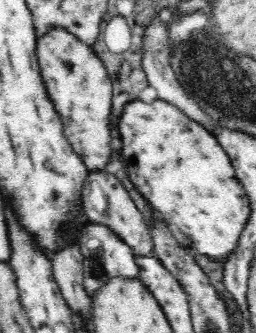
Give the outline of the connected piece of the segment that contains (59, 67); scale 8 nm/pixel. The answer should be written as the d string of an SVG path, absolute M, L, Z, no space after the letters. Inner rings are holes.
M50 27L44 37L37 37L36 56L48 96L63 123L63 134L90 171L103 170L114 153L108 142L113 86L105 65L87 43L62 27Z

